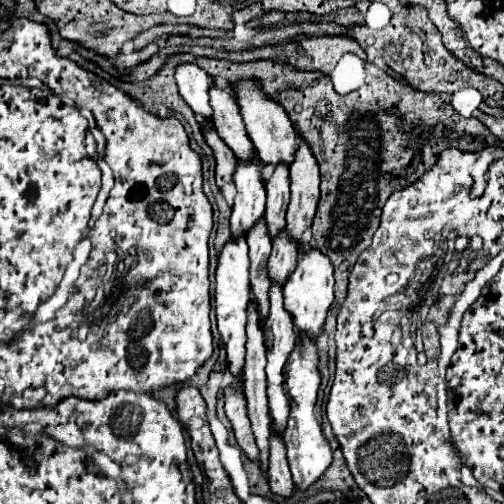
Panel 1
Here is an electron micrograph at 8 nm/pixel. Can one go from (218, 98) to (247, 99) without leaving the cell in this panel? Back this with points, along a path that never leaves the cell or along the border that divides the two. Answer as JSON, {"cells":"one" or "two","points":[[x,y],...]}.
{"cells":"two","points":[[233,93],[240,107],[248,136],[256,149],[257,157]]}

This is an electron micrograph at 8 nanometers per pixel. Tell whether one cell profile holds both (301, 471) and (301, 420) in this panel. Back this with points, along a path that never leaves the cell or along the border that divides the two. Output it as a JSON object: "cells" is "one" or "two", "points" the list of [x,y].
{"cells":"one","points":[[306,446]]}

